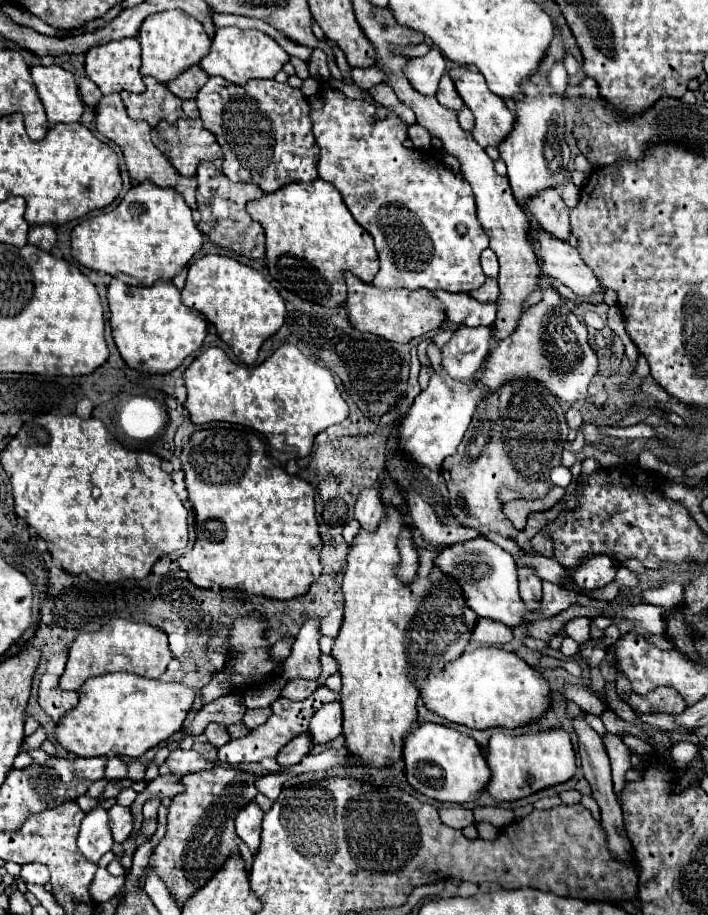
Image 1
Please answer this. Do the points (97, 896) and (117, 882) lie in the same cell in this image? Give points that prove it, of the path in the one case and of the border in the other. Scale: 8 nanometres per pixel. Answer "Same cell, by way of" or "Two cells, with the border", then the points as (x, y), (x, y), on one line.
Same cell, by way of (106, 889)

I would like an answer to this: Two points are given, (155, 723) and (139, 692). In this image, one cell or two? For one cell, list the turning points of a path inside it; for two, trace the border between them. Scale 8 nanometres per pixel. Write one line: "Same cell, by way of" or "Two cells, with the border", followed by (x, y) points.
Same cell, by way of (145, 708)

